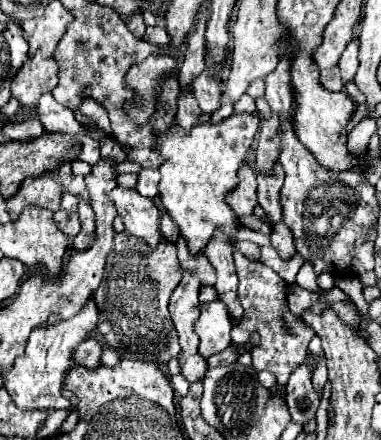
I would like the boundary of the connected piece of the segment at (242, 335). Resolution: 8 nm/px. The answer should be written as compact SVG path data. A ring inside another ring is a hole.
M234 249L234 261L236 261L236 273L240 279L240 301L244 307L244 317L236 327L232 327L232 341L240 345L248 343L250 335L256 331L262 337L262 341L258 347L252 349L254 369L270 371L276 375L278 385L286 385L292 371L304 363L308 343L314 337L314 331L312 327L296 321L296 317L290 315L288 303L286 303L288 285L276 271L272 271L270 267L262 263L246 259L238 249ZM284 319L288 319L288 329Z

